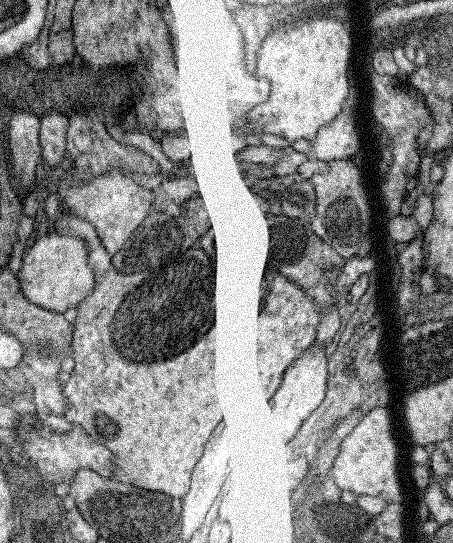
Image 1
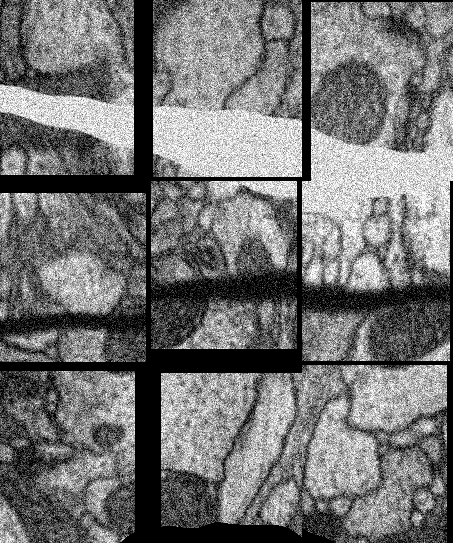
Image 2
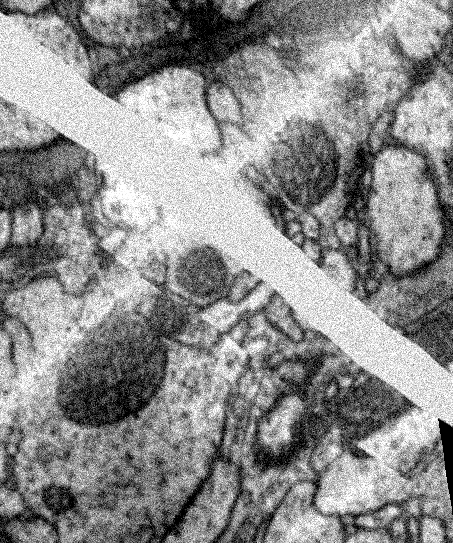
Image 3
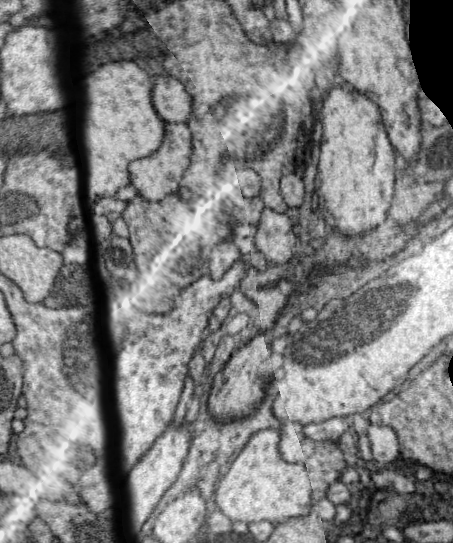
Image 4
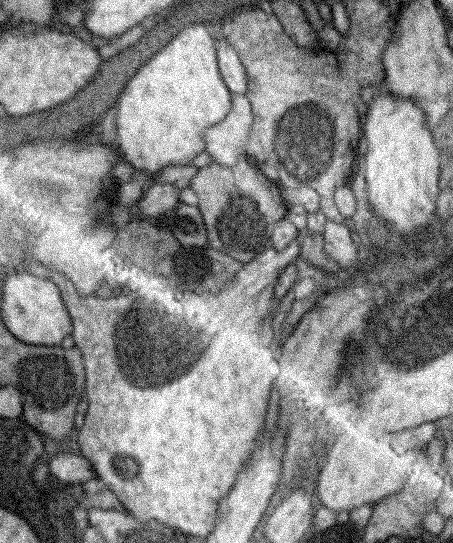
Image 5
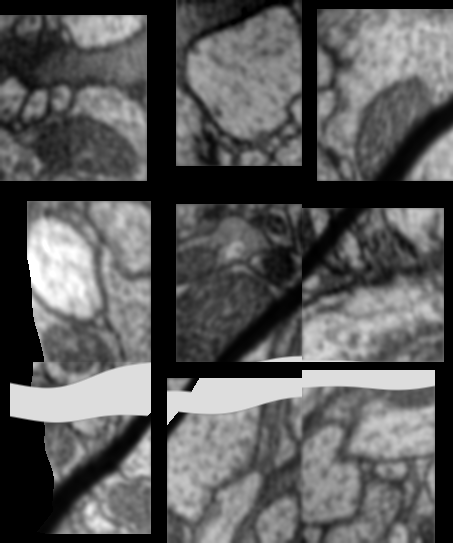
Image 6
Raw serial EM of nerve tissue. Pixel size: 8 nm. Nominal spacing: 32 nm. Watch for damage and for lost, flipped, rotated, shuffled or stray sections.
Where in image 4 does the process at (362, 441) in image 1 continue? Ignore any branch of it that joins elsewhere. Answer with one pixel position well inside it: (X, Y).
(262, 488)

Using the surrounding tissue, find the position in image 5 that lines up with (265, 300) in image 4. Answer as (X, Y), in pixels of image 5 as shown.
(346, 307)

